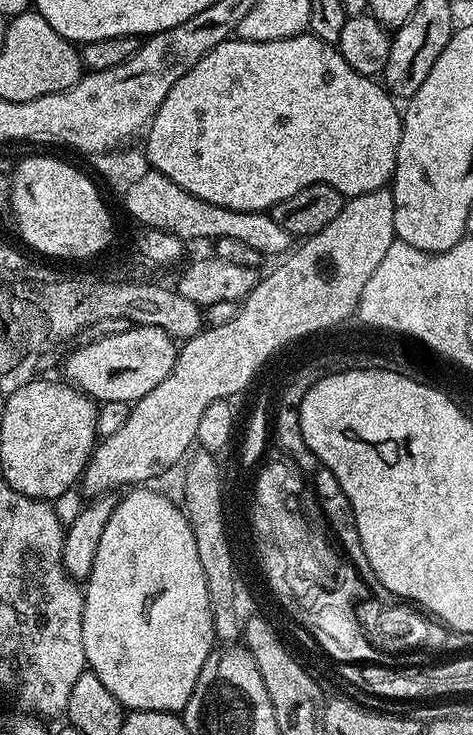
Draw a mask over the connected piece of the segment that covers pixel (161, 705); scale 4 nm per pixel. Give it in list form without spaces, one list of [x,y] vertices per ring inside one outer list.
[[[140,486],[129,496],[119,497],[110,520],[102,533],[102,539],[98,541],[97,554],[94,555],[93,568],[90,570],[84,590],[84,609],[82,610],[82,646],[86,650],[88,659],[87,667],[98,678],[102,678],[102,686],[118,698],[118,702],[125,709],[145,712],[146,710],[158,710],[159,712],[183,713],[188,704],[190,694],[194,690],[194,682],[198,682],[198,674],[206,662],[206,658],[214,650],[217,643],[212,625],[212,611],[210,610],[210,598],[206,590],[206,574],[202,574],[202,562],[198,562],[198,546],[194,542],[192,528],[188,524],[188,517],[172,500],[167,500],[160,492],[151,492],[151,487]]]

